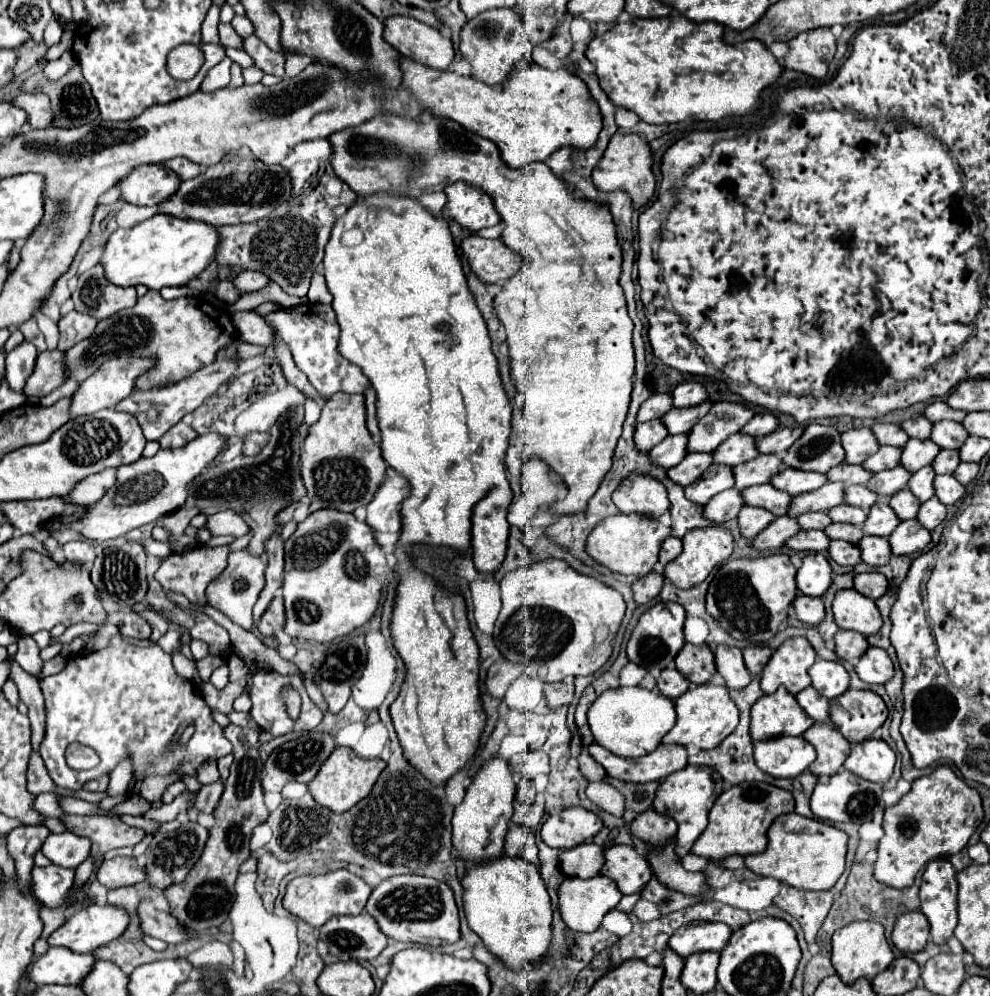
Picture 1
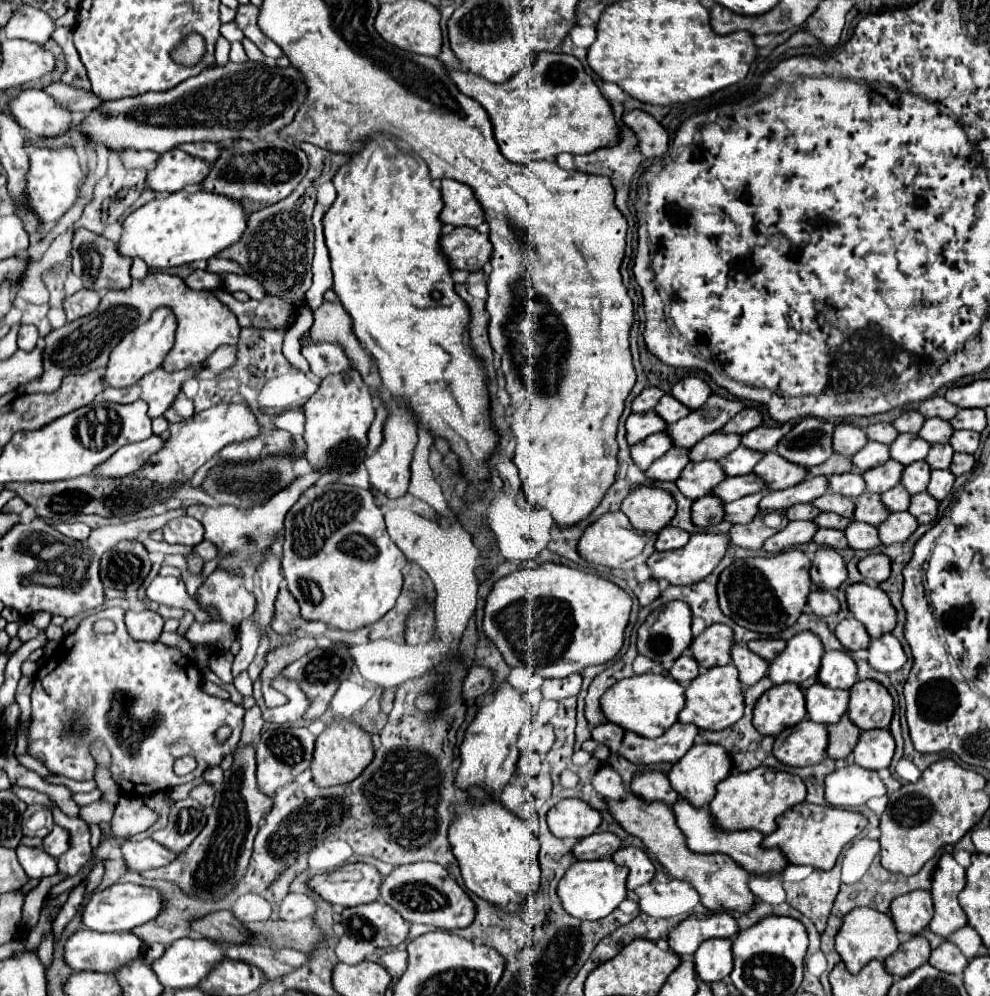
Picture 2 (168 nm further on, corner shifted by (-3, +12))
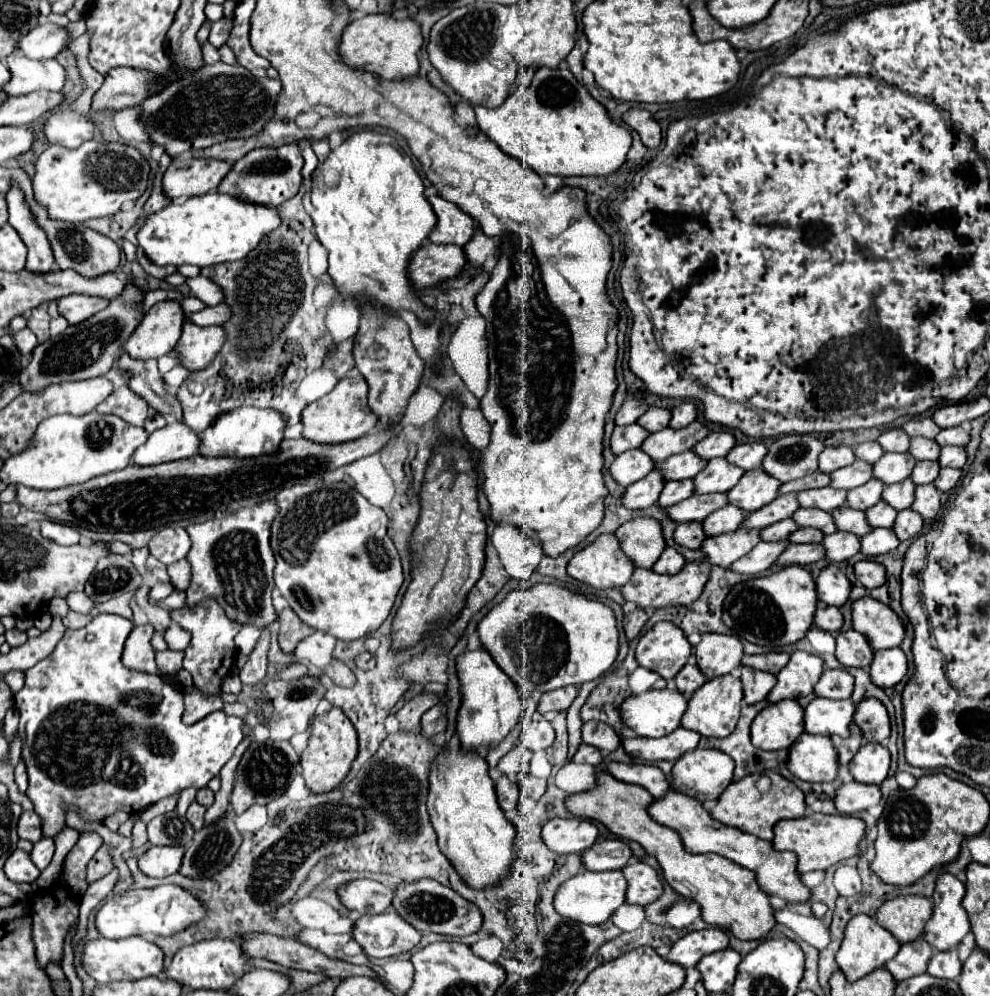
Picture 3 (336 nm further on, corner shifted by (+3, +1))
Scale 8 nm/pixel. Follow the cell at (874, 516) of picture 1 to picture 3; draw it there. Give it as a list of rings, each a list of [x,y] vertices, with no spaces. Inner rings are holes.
[[[840,506],[836,510],[832,510],[832,518],[834,518],[834,524],[838,530],[842,532],[852,532],[856,534],[858,538],[868,534],[872,528],[870,524],[866,524],[866,518],[864,518],[864,512],[860,510],[852,510],[848,506]]]

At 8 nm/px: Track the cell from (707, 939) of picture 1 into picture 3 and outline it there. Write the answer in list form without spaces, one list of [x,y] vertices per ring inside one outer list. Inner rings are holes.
[[[706,928],[682,936],[668,952],[668,960],[684,968],[692,968],[700,962],[702,956],[724,948],[728,948],[726,932],[720,928]]]

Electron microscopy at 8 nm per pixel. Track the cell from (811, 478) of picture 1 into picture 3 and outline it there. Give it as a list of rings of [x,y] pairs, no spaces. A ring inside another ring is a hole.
[[[748,470],[728,492],[728,502],[744,512],[754,512],[776,498],[780,484],[782,482],[774,480],[764,470]]]

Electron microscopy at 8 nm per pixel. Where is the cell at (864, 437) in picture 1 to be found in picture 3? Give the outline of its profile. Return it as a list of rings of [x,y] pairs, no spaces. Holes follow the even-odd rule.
[[[836,446],[836,448],[824,448],[820,458],[818,458],[818,468],[820,472],[824,474],[832,474],[834,470],[838,468],[844,468],[844,466],[850,466],[854,462],[854,452],[852,448],[848,446]]]

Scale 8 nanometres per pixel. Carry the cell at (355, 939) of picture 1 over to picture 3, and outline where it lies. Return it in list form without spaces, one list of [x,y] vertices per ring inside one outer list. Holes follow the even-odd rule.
[[[392,910],[376,916],[362,916],[354,924],[354,940],[370,958],[388,958],[410,952],[420,938],[422,934]]]

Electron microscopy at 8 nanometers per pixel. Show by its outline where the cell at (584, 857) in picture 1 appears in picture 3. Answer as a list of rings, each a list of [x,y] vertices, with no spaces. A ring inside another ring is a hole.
[[[600,840],[582,854],[582,864],[586,870],[622,870],[632,858],[632,850],[622,840]]]

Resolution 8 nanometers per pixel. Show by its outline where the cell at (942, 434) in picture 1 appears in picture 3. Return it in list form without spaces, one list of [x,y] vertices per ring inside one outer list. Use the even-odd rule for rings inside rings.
[[[914,438],[910,442],[910,450],[908,450],[916,460],[938,460],[940,454],[940,446],[936,444],[936,440],[928,440],[928,438]]]

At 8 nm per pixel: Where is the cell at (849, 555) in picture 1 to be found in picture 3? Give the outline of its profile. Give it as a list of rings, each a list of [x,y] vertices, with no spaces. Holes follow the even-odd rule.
[[[788,544],[786,550],[780,554],[780,558],[776,558],[774,566],[790,566],[790,564],[804,566],[824,558],[822,554],[824,554],[822,544]]]

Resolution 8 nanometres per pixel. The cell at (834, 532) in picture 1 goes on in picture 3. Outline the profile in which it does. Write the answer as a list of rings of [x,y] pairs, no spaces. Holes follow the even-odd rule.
[[[798,528],[794,534],[790,534],[788,542],[792,544],[820,544],[824,534],[816,528]]]

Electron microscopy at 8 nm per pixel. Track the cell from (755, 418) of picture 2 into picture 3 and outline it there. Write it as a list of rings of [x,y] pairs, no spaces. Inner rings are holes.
[[[712,432],[708,434],[706,440],[698,442],[692,450],[702,458],[702,460],[712,460],[712,458],[722,458],[730,452],[730,448],[736,444],[734,436],[730,432]]]

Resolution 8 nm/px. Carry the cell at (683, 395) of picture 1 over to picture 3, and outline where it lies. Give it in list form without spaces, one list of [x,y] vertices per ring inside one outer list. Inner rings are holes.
[[[686,400],[682,404],[678,404],[674,410],[672,410],[672,422],[670,422],[670,428],[674,430],[680,430],[680,428],[686,428],[690,422],[696,420],[696,406]]]

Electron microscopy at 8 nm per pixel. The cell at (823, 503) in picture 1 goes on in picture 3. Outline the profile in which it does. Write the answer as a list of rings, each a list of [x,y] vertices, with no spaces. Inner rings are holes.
[[[784,494],[784,496],[776,496],[768,506],[756,510],[756,512],[750,512],[744,522],[742,522],[742,528],[754,528],[754,530],[762,530],[774,522],[780,522],[780,520],[786,520],[790,518],[794,512],[798,510],[798,500],[796,500],[796,494]]]

